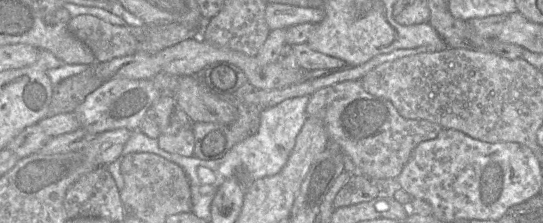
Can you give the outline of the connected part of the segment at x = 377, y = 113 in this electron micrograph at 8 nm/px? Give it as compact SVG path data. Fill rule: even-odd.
M361 80L344 81L315 91L306 107L307 117L316 117L323 121L330 140L336 142L355 164L357 171L370 180L395 179L410 159L416 146L436 138L443 130L439 124L423 119L407 119L399 114L395 106L387 99L368 93Z

